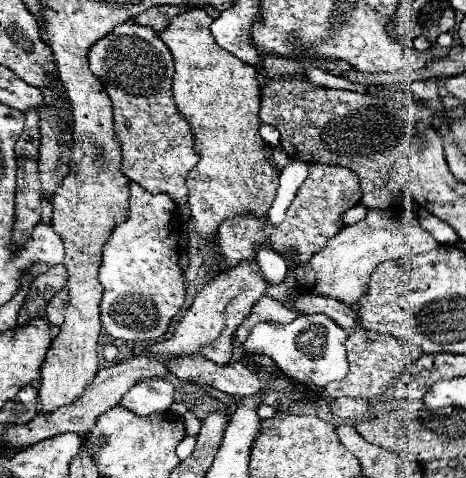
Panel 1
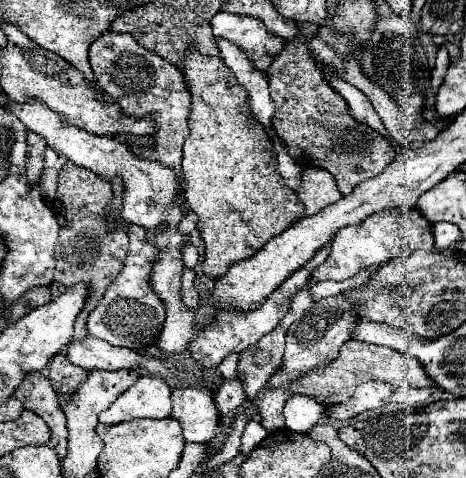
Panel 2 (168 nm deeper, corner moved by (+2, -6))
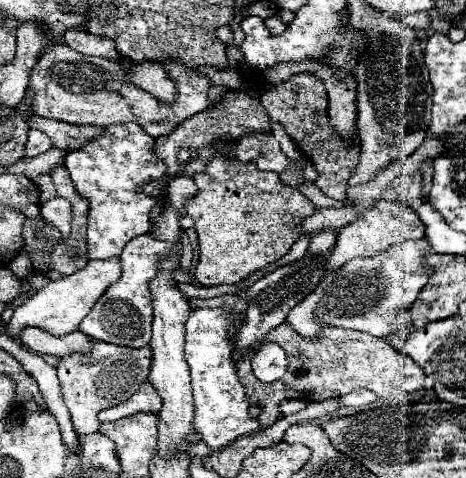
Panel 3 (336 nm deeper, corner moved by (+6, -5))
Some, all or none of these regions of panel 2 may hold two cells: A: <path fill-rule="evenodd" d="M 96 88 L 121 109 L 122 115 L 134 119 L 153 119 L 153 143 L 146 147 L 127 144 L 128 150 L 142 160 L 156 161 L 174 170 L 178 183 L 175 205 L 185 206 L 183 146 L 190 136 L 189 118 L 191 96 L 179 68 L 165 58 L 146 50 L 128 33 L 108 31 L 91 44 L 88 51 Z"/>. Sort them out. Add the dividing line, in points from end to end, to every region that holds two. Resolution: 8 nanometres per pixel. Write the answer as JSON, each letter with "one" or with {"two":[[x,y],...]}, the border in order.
{"A":"one"}

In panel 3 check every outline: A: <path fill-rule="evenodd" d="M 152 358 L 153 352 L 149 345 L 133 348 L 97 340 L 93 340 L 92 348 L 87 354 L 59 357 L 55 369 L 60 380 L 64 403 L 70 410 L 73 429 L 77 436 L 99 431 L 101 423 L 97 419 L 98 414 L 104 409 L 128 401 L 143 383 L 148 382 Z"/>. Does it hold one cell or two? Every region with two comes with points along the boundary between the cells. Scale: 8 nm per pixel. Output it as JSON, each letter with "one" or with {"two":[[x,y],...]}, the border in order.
{"A":"one"}

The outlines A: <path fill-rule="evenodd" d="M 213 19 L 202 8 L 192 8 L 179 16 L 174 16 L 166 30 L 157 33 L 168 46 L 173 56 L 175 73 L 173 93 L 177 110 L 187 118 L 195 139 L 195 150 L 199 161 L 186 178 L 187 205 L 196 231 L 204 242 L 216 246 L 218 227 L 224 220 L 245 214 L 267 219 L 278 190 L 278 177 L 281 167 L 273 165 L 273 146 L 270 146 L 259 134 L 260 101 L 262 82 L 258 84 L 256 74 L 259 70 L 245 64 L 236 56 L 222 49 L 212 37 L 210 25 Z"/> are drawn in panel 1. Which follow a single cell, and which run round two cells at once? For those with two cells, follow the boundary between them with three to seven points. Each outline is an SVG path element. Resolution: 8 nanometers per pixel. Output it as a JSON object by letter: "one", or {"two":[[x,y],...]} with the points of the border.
{"A":"one"}

